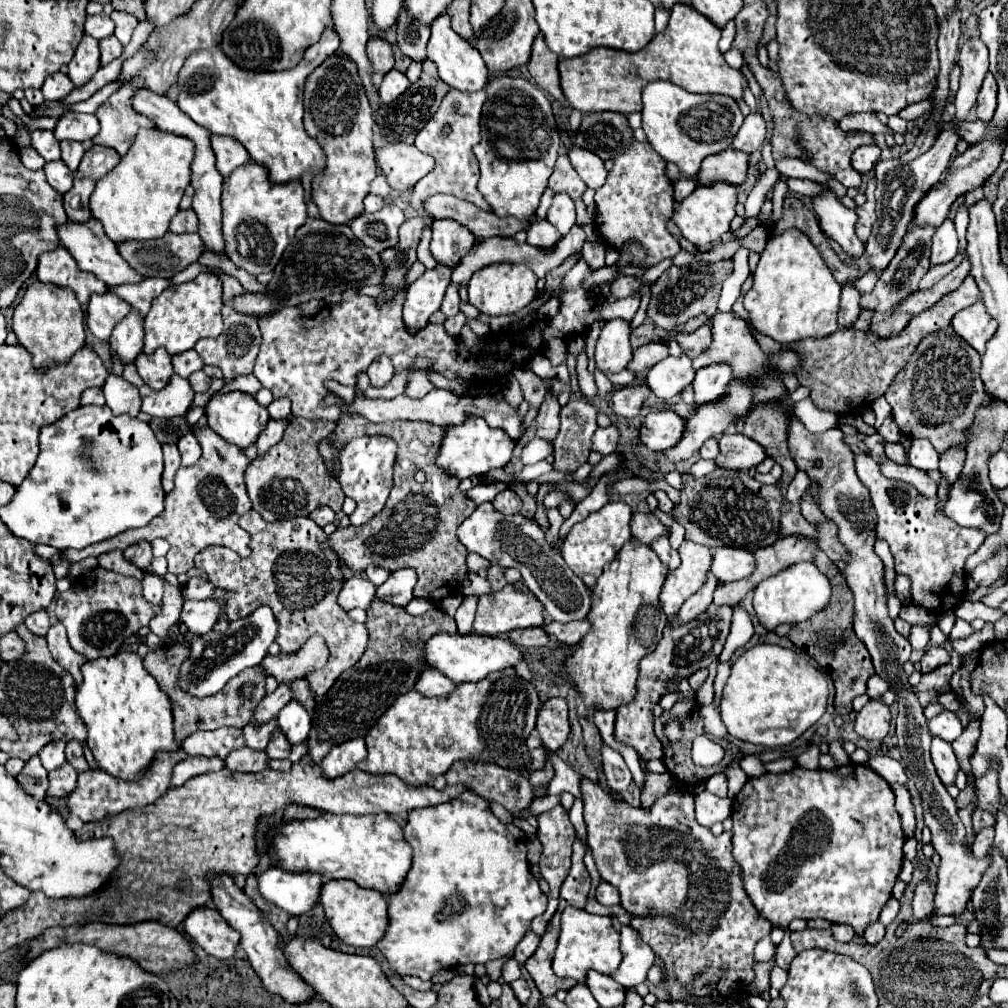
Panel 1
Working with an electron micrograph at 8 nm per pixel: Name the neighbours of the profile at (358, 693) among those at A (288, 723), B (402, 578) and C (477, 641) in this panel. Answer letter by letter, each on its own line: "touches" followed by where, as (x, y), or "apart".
A: touches (310, 728)
B: touches (389, 602)
C: touches (428, 640)

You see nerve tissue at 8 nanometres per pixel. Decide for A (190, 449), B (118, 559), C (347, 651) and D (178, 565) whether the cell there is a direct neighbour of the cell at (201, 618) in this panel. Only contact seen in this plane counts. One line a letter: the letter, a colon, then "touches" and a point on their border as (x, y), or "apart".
A: apart
B: apart
C: touches (222, 603)
D: apart

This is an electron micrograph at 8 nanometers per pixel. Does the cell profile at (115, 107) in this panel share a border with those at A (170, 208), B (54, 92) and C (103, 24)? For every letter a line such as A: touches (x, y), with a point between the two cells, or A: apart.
A: touches (135, 137)
B: apart
C: apart

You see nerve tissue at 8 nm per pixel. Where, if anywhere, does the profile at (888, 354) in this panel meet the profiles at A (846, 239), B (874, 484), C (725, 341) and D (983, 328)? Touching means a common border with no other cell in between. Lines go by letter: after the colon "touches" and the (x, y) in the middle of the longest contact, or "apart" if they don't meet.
A: apart
B: apart
C: touches (750, 331)
D: touches (963, 308)

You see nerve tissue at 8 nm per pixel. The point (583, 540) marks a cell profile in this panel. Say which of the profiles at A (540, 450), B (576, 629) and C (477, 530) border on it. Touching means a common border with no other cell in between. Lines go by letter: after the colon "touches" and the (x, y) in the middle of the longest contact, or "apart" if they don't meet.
A: apart
B: apart
C: touches (573, 571)

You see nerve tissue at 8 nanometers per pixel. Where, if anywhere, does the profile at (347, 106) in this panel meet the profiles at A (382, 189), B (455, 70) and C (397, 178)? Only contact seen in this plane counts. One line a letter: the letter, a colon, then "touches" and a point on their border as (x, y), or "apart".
A: touches (371, 181)
B: apart
C: touches (375, 158)

